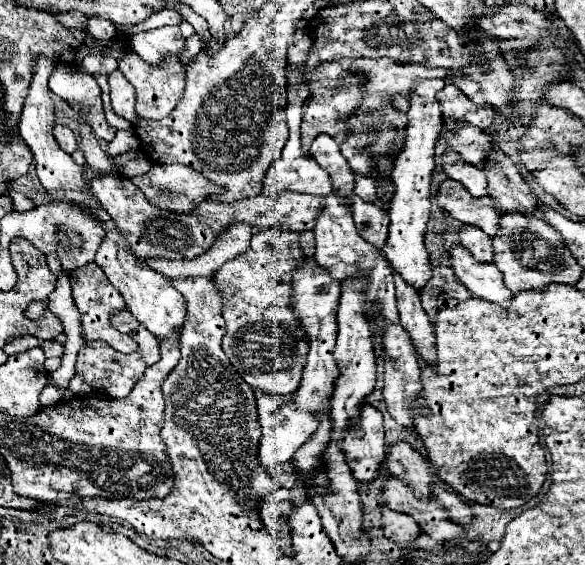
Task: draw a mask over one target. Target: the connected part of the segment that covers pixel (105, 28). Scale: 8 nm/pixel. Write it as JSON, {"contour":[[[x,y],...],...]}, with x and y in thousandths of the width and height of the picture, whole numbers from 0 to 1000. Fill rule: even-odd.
{"contour":[[[156,30],[152,51],[159,51],[159,69],[186,73],[197,65],[197,44],[190,37],[176,37],[173,30]]]}

